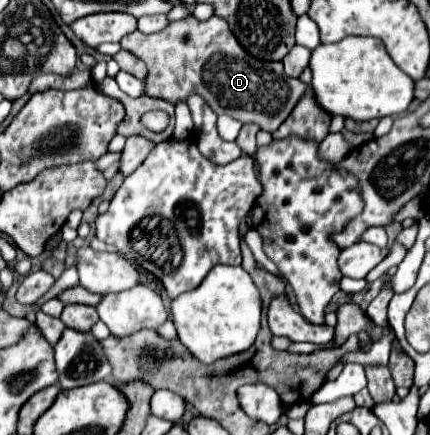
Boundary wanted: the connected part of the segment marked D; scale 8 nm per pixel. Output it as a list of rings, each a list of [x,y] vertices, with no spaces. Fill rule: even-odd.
[[[186,16],[154,34],[134,30],[120,46],[148,64],[148,96],[176,104],[178,100],[188,100],[190,94],[200,94],[216,114],[228,114],[242,124],[254,122],[266,132],[278,130],[306,92],[304,82],[284,74],[282,62],[262,62],[244,52],[226,20],[218,16],[206,22]]]

